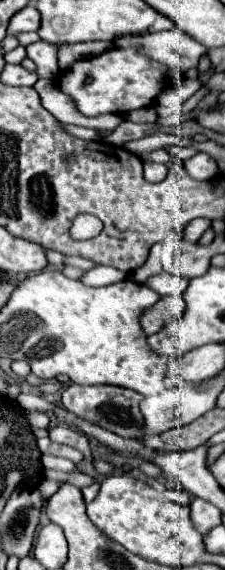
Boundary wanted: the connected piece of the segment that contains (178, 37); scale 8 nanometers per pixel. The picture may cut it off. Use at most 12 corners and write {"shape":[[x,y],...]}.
{"shape":[[178,27],[150,35],[126,35],[118,47],[140,47],[180,71],[206,53]]}

